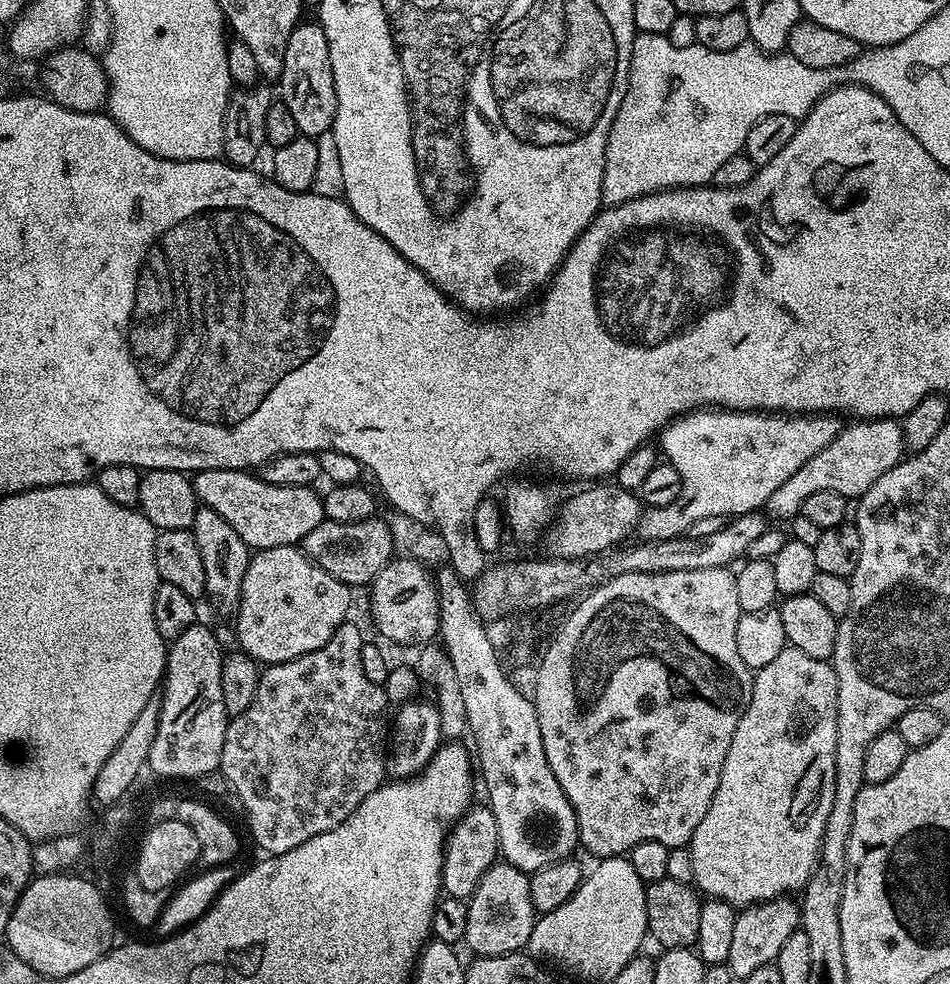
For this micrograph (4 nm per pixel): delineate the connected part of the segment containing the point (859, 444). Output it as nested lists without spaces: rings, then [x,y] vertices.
[[[896,418],[882,420],[865,420],[852,422],[849,426],[841,427],[840,433],[826,446],[826,450],[818,450],[806,466],[802,466],[791,478],[786,478],[774,494],[770,494],[766,505],[766,512],[773,521],[791,521],[793,516],[799,516],[802,510],[802,502],[811,496],[846,496],[859,498],[901,460],[905,459],[906,449],[904,435],[900,429],[901,421]]]

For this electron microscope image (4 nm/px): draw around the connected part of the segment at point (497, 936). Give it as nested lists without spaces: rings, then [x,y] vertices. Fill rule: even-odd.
[[[497,862],[474,890],[471,900],[467,901],[465,945],[476,951],[477,957],[505,956],[511,952],[521,951],[527,945],[532,928],[538,919],[538,913],[530,902],[529,873],[519,872],[510,863]]]

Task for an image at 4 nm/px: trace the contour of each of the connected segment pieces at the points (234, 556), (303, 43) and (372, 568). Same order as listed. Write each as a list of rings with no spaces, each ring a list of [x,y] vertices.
[[[203,506],[197,507],[190,531],[202,558],[202,570],[206,570],[204,590],[207,599],[212,599],[218,615],[235,617],[240,610],[242,578],[246,578],[246,566],[250,559],[248,544],[238,538],[238,534],[230,527],[230,522],[222,518],[222,514],[214,514],[214,510]]]
[[[301,22],[290,34],[290,42],[286,42],[286,58],[282,62],[278,87],[279,103],[284,104],[286,110],[290,110],[299,135],[315,138],[323,132],[332,131],[332,123],[336,117],[334,70],[330,66],[330,46],[319,23]]]
[[[373,518],[366,522],[334,522],[333,520],[322,521],[302,542],[302,551],[313,564],[317,564],[326,574],[338,578],[349,586],[368,586],[381,570],[386,567],[388,561],[393,559],[392,531],[388,529],[383,519]]]

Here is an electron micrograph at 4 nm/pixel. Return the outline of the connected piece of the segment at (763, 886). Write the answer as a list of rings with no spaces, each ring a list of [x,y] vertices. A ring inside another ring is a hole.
[[[785,646],[782,654],[778,654],[778,658],[774,658],[774,662],[769,662],[766,666],[755,669],[754,679],[752,681],[752,701],[746,706],[746,710],[742,714],[742,718],[738,722],[738,730],[734,730],[734,738],[730,742],[730,750],[726,750],[726,758],[722,762],[722,778],[718,778],[718,790],[714,790],[714,802],[710,802],[710,810],[706,810],[706,818],[702,818],[702,822],[698,822],[698,830],[694,830],[692,835],[691,849],[694,858],[694,884],[697,889],[705,897],[713,900],[724,900],[727,904],[731,904],[737,910],[750,908],[754,904],[761,904],[767,900],[779,900],[787,897],[789,894],[799,893],[808,884],[808,879],[815,872],[817,864],[820,862],[820,847],[824,841],[824,831],[826,830],[826,822],[830,818],[830,808],[834,806],[834,778],[836,777],[836,743],[838,742],[838,714],[836,713],[836,672],[832,669],[831,663],[818,658],[809,658],[806,654],[802,654],[802,650],[791,646]]]

